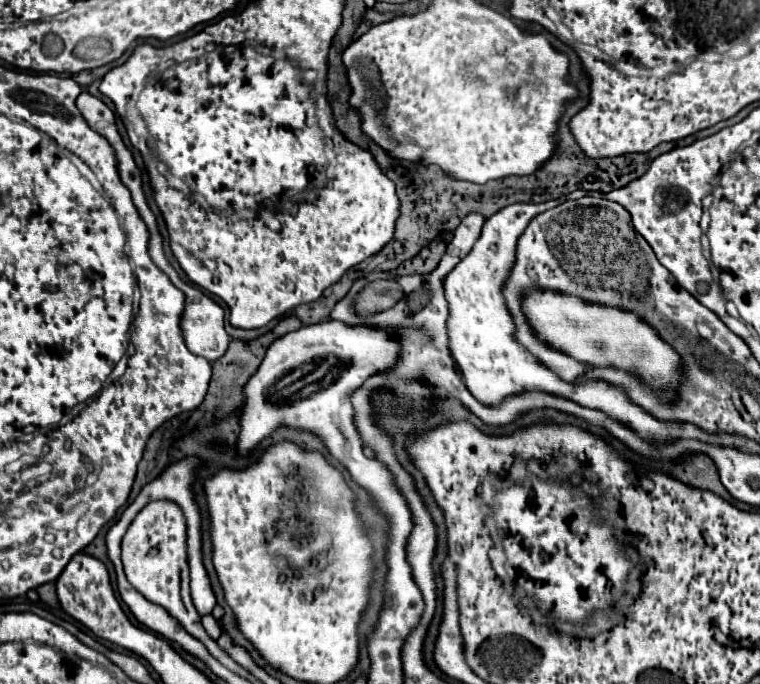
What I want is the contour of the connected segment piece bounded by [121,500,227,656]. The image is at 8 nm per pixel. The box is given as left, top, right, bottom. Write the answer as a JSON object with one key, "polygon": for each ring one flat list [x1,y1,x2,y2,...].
{"polygon":[[171,500,149,502,131,522,127,534,123,536,121,550,123,550,121,558,123,558,123,566,125,566,125,574,127,574,129,582,141,594,145,594,147,600,163,606,169,614,173,614,185,626,185,630,189,634,199,638,209,648,211,654,215,654,215,656,227,654,217,644,217,640,213,640,207,634,207,630,203,628,201,614,193,606,191,598,189,598,189,606,181,598,181,564,179,564,179,558,187,558,187,520,185,520,185,514,183,514,179,504,175,504]]}

